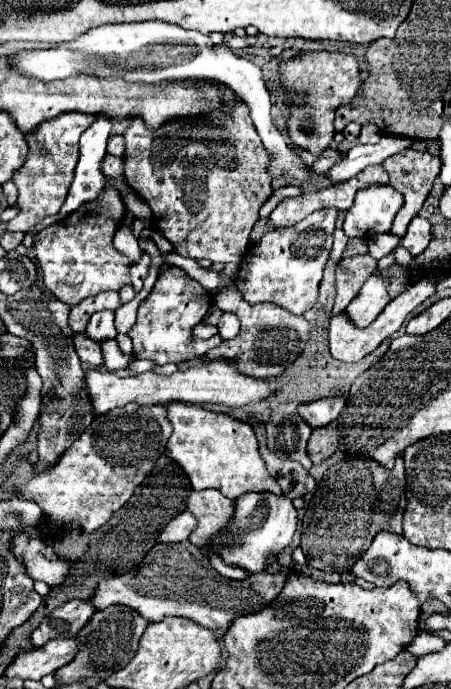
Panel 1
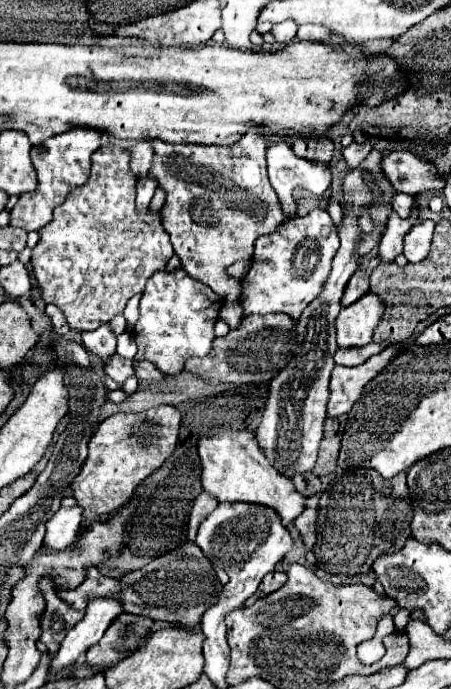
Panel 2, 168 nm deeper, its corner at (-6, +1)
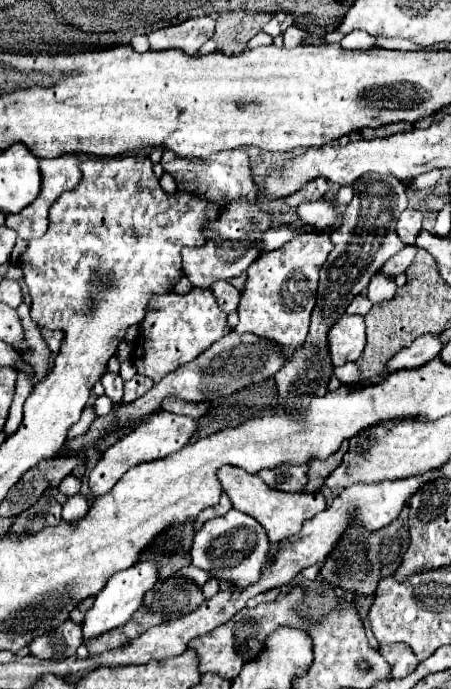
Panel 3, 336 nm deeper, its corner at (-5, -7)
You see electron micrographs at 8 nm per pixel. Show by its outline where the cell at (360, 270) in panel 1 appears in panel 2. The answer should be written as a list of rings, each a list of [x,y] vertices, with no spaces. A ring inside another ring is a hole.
[[[363,266],[355,272],[351,282],[347,284],[347,290],[343,294],[341,306],[351,306],[353,302],[357,302],[361,296],[365,296],[369,292],[369,276],[371,276],[371,270],[363,268]]]

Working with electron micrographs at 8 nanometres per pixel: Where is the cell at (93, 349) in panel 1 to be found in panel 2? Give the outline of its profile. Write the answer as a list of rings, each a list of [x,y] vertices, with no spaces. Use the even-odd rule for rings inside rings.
[[[115,354],[115,358],[111,358],[111,366],[105,366],[105,374],[111,376],[117,384],[123,384],[127,378],[135,376],[135,368],[131,360],[125,360],[119,354]]]

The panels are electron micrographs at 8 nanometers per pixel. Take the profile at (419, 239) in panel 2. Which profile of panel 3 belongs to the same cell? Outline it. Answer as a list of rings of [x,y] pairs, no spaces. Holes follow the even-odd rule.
[[[408,246],[402,252],[398,252],[396,256],[392,256],[380,270],[384,274],[388,274],[388,276],[398,276],[398,274],[406,272],[406,268],[412,264],[414,256],[416,256],[416,248],[414,246]]]

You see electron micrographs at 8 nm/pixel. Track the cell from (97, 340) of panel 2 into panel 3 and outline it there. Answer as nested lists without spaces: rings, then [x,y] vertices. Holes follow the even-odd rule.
[[[106,370],[106,374],[102,376],[102,386],[106,390],[106,396],[116,400],[118,404],[122,402],[122,384],[124,384],[124,380],[120,374],[112,374],[110,370]]]

